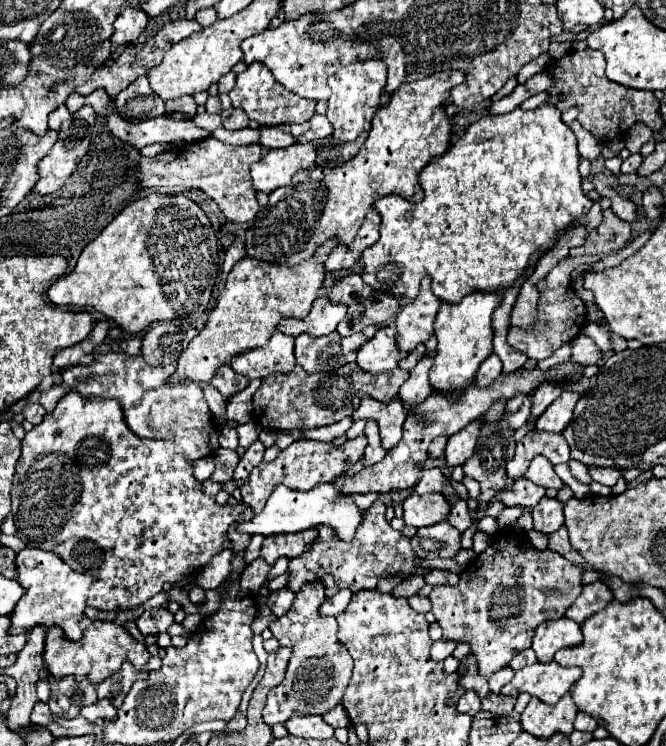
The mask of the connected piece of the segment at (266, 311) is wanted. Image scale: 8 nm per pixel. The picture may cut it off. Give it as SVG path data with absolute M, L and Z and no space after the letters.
M329 239L315 251L311 259L305 259L293 267L257 261L253 257L239 259L227 275L225 289L221 291L217 305L207 319L207 325L181 353L177 361L177 371L171 375L171 381L191 377L199 385L209 383L217 367L229 363L233 355L263 347L283 317L307 317L313 301L317 299L317 291L325 279L327 255L335 247L339 247L339 241Z

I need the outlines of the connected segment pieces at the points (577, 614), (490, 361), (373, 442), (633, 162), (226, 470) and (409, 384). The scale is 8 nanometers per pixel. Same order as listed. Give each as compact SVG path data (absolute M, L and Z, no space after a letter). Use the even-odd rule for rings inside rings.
M591 583L591 585L585 585L581 595L573 601L573 605L567 609L565 617L577 621L579 625L583 625L583 621L597 613L599 609L603 609L607 605L607 601L613 599L613 593L611 589L605 585L605 583Z
M491 353L491 355L481 363L475 379L479 381L479 385L491 385L491 381L495 381L495 377L497 377L499 373L501 373L501 359L499 359L495 353Z
M367 421L365 425L365 435L367 435L367 447L365 447L365 453L363 453L363 465L369 467L369 465L375 465L379 463L383 457L385 457L385 449L381 445L381 437L379 437L379 427L375 421Z
M639 153L629 155L629 157L623 161L623 165L621 165L621 173L635 173L641 163L643 163L643 157L641 157Z
M217 449L213 455L213 461L215 461L215 471L211 475L211 481L217 481L221 485L231 481L235 465L239 463L239 455L229 449Z
M425 355L413 369L411 369L411 377L401 385L399 389L399 397L403 399L403 403L407 407L421 403L427 395L433 393L431 383L429 383L429 369L433 365L433 359L429 355Z

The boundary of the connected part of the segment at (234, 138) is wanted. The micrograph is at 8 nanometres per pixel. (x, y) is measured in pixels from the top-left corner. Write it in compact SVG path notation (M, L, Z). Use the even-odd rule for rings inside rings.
M223 127L215 129L211 133L211 137L229 143L229 145L251 145L251 143L259 143L259 131L257 129L239 129L239 131L227 131Z

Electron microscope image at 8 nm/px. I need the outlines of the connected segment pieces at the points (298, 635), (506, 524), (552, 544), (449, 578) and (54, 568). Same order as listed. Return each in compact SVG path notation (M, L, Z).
M317 579L313 583L303 585L303 589L295 595L293 609L281 615L277 621L269 625L273 637L283 645L291 647L293 655L287 665L285 679L281 685L269 691L267 703L263 709L263 719L269 725L285 723L291 715L309 713L309 715L325 715L329 709L339 705L347 683L353 671L353 659L349 651L337 639L337 621L335 617L321 617L319 607L325 601L325 587Z
M507 507L505 511L501 511L501 513L499 513L499 517L497 517L499 529L513 529L515 521L517 521L525 511L529 513L531 509L529 509L529 507Z
M563 525L559 531L555 531L555 533L549 533L549 549L551 551L555 551L555 553L561 553L563 557L567 557L571 563L575 563L575 565L579 565L579 563L583 563L587 569L593 569L593 567L589 567L581 557L579 557L579 553L569 545L569 533L567 533L567 527Z
M433 569L431 573L425 575L425 583L429 585L455 585L459 581L459 575L453 571L443 571L443 569Z
M25 547L23 551L17 553L15 559L17 565L17 581L21 587L25 587L25 595L17 601L13 613L11 613L11 633L21 633L25 629L31 629L33 625L45 625L53 627L59 625L67 639L71 641L81 641L83 633L79 627L79 621L83 619L85 607L96 608L99 593L105 593L105 581L97 575L97 571L87 571L87 573L77 573L73 571L61 557L57 557L51 551L43 551L39 547Z

